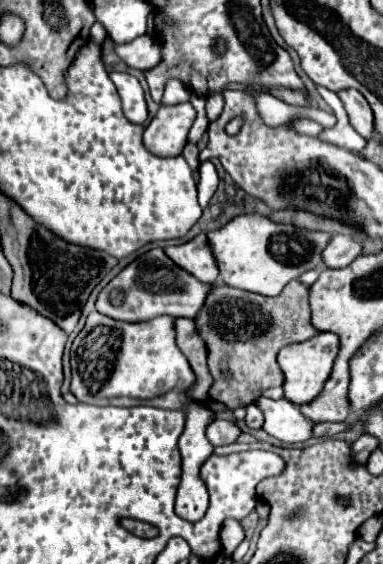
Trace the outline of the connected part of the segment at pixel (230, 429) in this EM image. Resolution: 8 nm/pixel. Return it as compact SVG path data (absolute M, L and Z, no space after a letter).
M213 420L213 424L207 428L207 438L213 446L223 446L223 444L233 444L241 434L241 428L237 422L231 420Z

